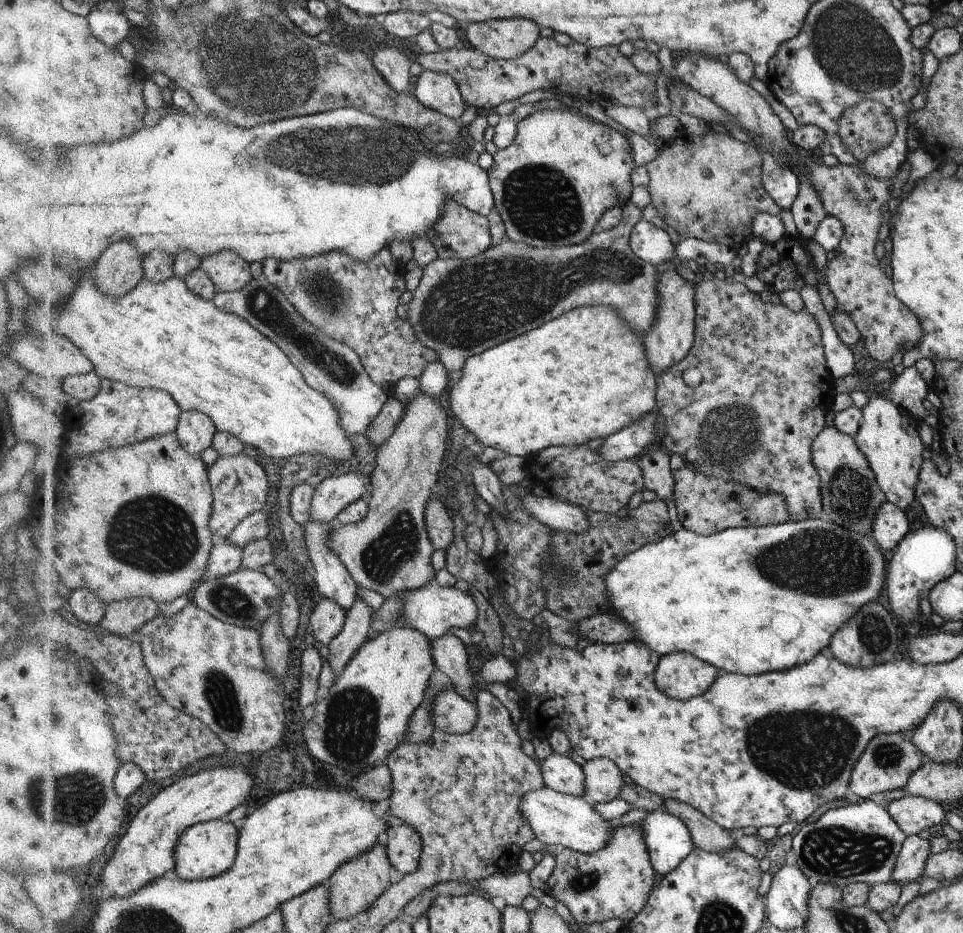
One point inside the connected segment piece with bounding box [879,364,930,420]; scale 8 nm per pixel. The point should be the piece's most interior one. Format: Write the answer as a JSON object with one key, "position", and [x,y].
{"position":[909,389]}

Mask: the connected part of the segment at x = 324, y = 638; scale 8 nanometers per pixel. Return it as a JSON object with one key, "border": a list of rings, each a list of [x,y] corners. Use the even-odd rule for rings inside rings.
{"border":[[[322,597],[310,616],[312,636],[318,645],[330,645],[340,634],[346,621],[347,612],[334,600]]]}

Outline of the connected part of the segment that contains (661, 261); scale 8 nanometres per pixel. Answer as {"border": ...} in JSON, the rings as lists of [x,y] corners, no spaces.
{"border":[[[641,219],[632,230],[631,250],[654,267],[662,268],[666,262],[676,258],[675,246],[668,232],[656,225]]]}

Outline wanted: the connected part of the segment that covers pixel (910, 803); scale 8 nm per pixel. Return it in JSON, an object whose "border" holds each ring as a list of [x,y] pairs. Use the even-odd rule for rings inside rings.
{"border":[[[895,795],[887,812],[906,837],[928,830],[936,833],[938,826],[947,823],[946,811],[941,804],[925,797]]]}

